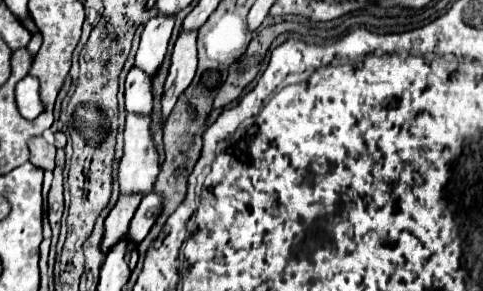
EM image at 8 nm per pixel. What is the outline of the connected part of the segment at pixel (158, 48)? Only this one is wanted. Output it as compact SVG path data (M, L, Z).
M155 16L145 24L145 30L141 34L141 44L135 56L135 68L143 70L149 76L155 74L167 52L173 24L175 24L173 18L163 18L163 16Z

